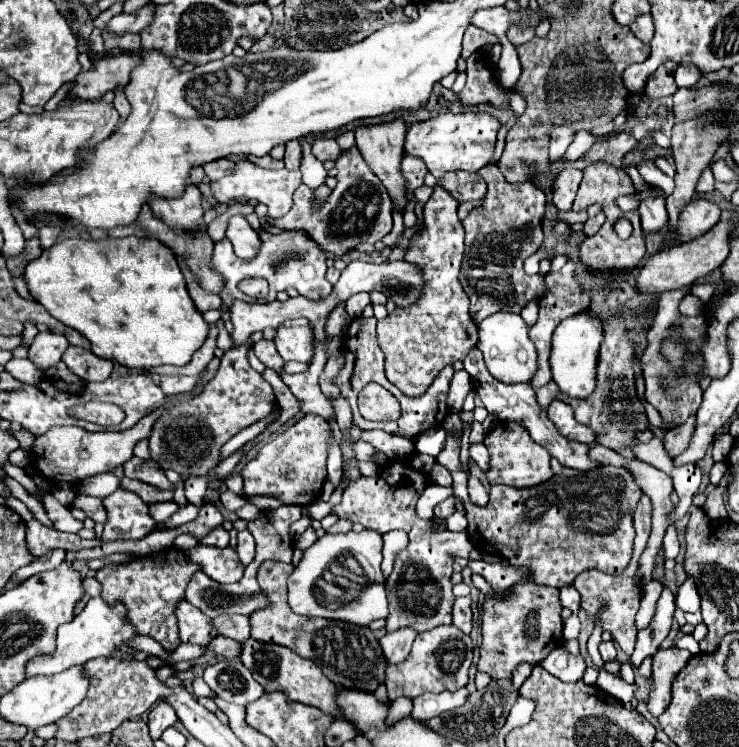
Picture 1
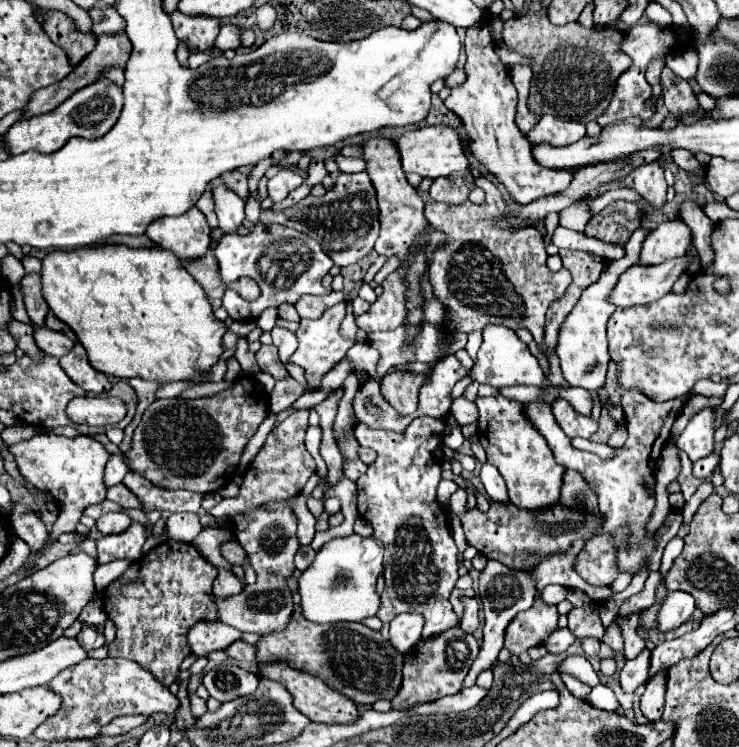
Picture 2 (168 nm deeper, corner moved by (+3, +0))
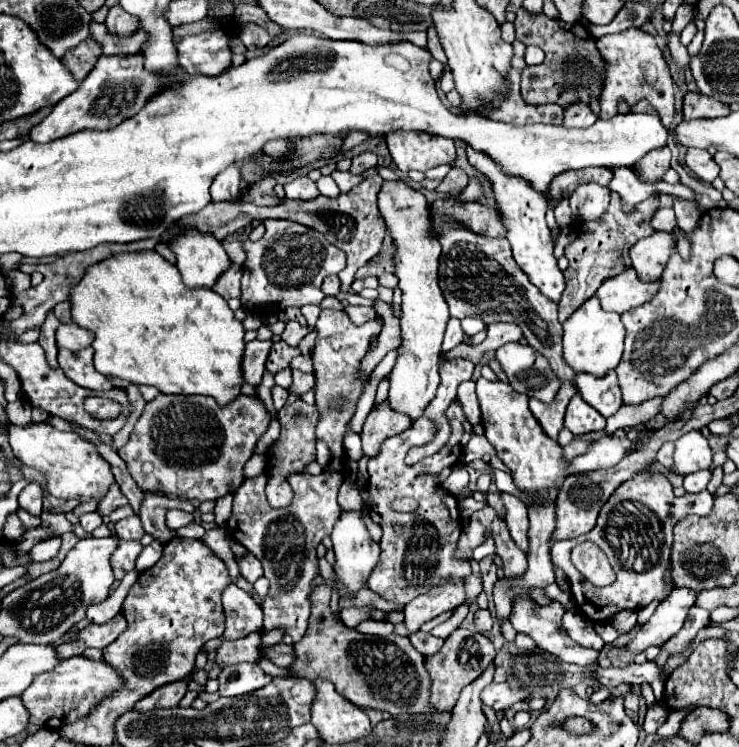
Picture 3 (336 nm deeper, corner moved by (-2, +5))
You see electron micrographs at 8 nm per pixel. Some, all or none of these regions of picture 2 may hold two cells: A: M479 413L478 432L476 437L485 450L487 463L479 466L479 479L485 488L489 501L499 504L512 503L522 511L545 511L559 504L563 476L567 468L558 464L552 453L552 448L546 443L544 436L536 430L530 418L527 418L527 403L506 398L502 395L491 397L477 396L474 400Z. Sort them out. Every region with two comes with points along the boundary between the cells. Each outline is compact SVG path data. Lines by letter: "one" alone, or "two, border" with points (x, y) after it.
A: two, border (487, 463), (491, 463), (499, 472), (505, 483), (510, 502)

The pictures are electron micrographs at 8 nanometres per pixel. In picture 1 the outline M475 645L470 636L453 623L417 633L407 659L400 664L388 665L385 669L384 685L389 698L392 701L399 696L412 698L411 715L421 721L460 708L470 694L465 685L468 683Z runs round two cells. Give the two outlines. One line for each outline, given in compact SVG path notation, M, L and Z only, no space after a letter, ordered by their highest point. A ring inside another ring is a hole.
M453 623L417 633L407 659L400 664L388 665L385 669L384 685L389 698L392 701L399 696L416 698L426 693L454 691L465 687L475 645L470 636L461 632Z
M461 687L454 691L447 690L416 696L412 698L411 715L421 721L431 720L454 708L460 708L462 704L465 704L469 694L465 687Z

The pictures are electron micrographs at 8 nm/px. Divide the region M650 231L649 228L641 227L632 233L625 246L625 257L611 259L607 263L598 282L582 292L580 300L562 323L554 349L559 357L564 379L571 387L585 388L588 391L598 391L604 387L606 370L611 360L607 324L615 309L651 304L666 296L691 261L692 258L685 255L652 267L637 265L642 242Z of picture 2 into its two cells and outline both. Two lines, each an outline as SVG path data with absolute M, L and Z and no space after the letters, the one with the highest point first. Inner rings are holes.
M641 227L632 233L625 246L625 257L611 259L607 263L598 282L591 284L589 288L586 288L585 292L582 292L580 300L578 300L570 315L562 323L557 345L555 345L554 349L556 349L559 357L564 379L568 381L571 387L585 388L588 391L598 391L599 388L604 387L604 381L607 376L606 370L608 370L608 365L611 360L607 337L607 324L615 312L615 307L608 302L607 296L614 289L620 274L630 268L630 266L637 265L642 242L644 242L650 231L649 228Z
M685 255L652 267L630 266L620 274L614 289L607 296L608 302L615 309L656 302L672 290L674 282L685 272L691 259Z

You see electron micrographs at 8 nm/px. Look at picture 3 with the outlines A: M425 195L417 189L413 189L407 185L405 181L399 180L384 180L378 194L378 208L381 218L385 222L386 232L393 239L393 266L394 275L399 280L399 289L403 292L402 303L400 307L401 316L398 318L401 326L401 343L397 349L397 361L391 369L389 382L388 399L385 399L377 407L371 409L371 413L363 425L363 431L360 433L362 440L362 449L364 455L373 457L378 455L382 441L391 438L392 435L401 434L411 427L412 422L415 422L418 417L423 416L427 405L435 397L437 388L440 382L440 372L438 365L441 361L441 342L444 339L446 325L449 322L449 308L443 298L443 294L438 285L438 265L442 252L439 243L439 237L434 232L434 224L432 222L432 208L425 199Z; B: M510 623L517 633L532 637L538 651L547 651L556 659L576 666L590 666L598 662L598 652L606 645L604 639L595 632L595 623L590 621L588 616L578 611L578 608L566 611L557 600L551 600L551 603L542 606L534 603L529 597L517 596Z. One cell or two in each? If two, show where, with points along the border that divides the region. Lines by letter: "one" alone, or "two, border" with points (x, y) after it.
A: two, border (388, 399), (387, 401), (393, 409), (405, 413), (412, 421)
B: two, border (565, 610), (561, 619), (562, 627), (581, 646), (592, 647), (597, 652)

